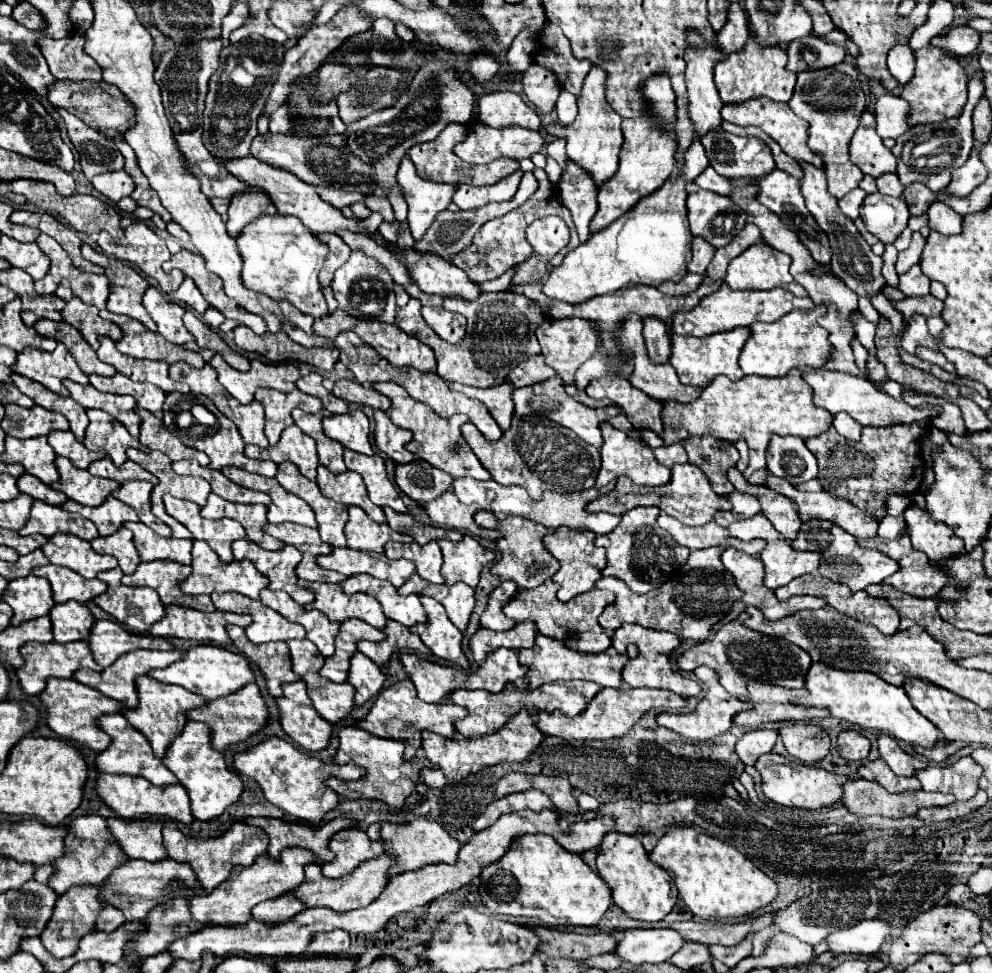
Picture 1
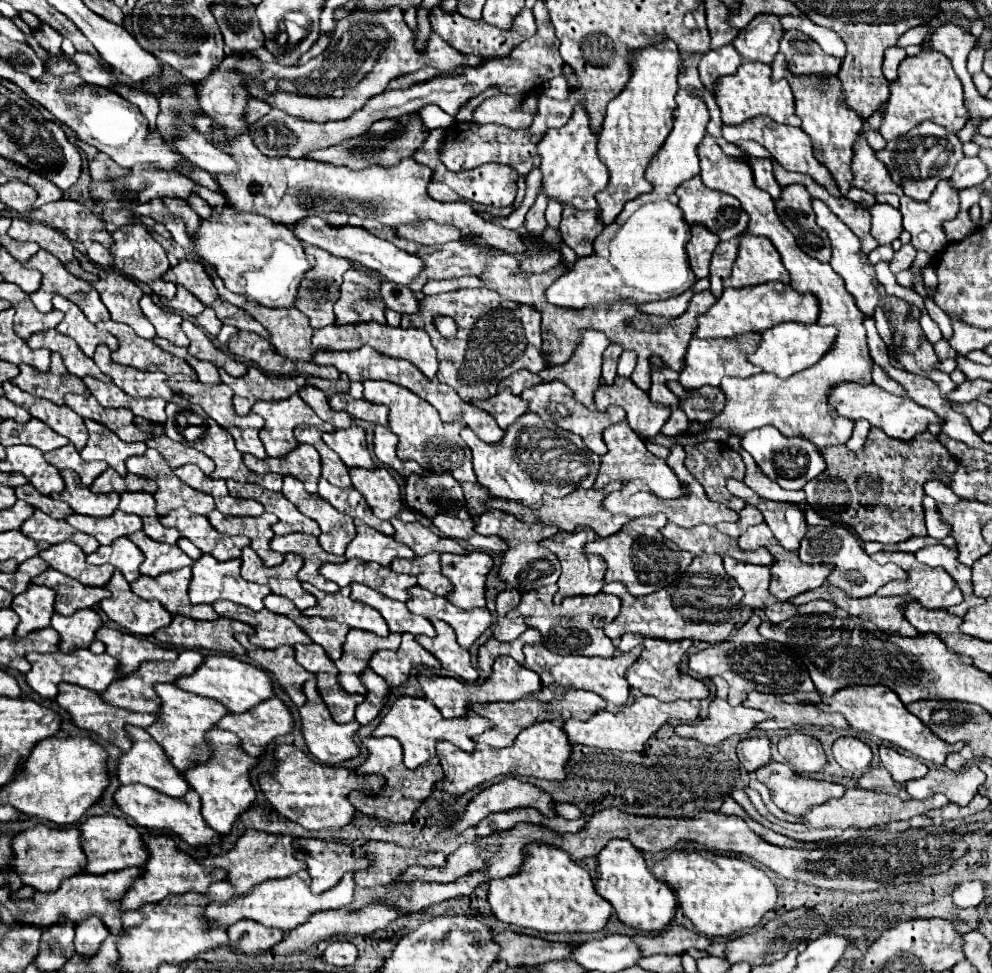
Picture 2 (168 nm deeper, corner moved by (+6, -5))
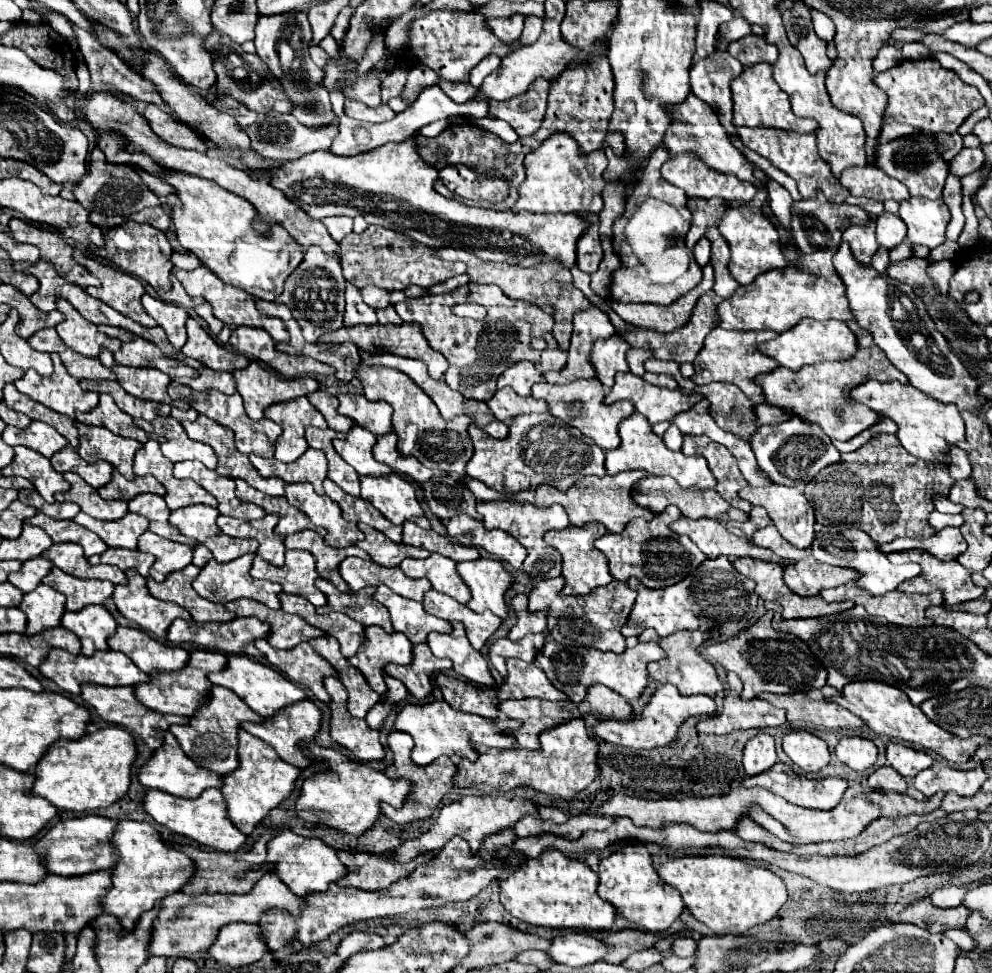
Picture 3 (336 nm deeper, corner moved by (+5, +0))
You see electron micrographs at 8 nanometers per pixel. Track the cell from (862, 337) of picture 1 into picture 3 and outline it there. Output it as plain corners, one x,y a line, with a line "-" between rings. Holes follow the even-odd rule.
953,447
951,451
951,459
953,459
953,465
949,467
949,473
953,475
953,479
967,479
971,475
971,463
969,463
969,455
959,449
959,447

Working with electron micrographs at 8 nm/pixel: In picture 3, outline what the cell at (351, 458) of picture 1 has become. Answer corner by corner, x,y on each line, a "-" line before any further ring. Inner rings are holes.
397,473
387,477
361,477
361,497
377,507
393,525
413,521
423,529
431,527
413,485

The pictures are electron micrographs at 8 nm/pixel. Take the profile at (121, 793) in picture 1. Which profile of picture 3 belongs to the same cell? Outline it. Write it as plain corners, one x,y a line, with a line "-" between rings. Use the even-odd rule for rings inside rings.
147,789
147,795
143,799
145,811
159,823
169,827
171,831
185,835
205,847
211,847
215,851
233,853
245,845
249,839
243,831
239,831
231,819
227,819
227,803
223,803
223,793
219,789
203,791
197,799
179,799
175,795
165,795
163,791

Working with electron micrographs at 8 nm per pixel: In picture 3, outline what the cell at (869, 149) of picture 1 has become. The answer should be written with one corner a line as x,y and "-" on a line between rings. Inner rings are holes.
849,167
841,175
841,183
855,197
867,197
873,201
903,201
909,199
909,191
903,183
895,183
895,179
887,177
879,167

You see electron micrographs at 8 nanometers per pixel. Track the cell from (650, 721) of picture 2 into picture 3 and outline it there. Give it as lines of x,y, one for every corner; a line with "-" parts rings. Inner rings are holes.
661,685
655,695
651,697
649,705
645,707
645,711
631,721
599,721
593,731
599,739
607,741
607,743
615,743
615,745
623,745
623,747
631,747
631,749
655,749
655,747
665,747
671,741
677,739
677,731
681,727
683,721
687,721
689,717
695,715
713,715
717,709
713,697
709,695
691,695
691,697
683,697
679,695
675,685

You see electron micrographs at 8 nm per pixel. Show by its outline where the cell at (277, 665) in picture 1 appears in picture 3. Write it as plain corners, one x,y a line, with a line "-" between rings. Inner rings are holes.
257,639
255,647
265,655
265,659
279,669
289,681
311,689
311,693
321,699
323,703
329,703
331,697
323,687
323,679
333,675
337,677
339,673
327,663
327,659
321,659
321,655
309,645
301,643
295,649
289,651
279,651
267,643
267,639

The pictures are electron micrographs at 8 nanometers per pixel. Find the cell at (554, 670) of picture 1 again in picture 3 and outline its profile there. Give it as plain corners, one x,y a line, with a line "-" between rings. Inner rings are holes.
555,641
545,643
541,655
535,659
535,663
545,671
547,679
563,693
571,697
573,703
581,703
587,697
587,687
603,683
611,689
615,689
619,695
625,699
633,701
639,699
643,689
647,687
649,675
647,675
647,663
663,659
665,651
657,643
639,643
633,649
625,649
621,655
617,653
601,653
597,649
587,649
587,647
577,647
569,649
563,647

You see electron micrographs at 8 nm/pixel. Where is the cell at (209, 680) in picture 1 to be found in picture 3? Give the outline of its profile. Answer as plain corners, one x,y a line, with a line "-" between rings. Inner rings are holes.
231,655
227,667
223,671
219,671
219,673
209,673
209,679
215,685
221,685
221,687
227,687
227,689
235,691
253,711
257,711
263,717
273,717
283,707
307,699
307,693
299,685
285,679
273,667
267,667
267,665
259,663
259,661
253,661
253,659
245,657
245,655

